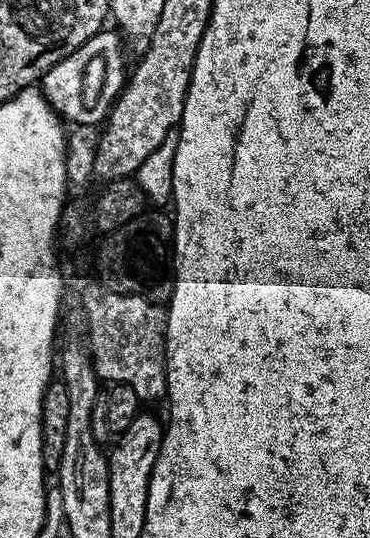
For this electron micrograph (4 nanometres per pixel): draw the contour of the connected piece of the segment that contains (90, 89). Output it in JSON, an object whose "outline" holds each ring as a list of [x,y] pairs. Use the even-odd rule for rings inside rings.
{"outline":[[[104,28],[92,36],[92,40],[76,48],[72,56],[60,60],[60,64],[53,66],[41,80],[42,94],[67,123],[75,122],[78,126],[105,123],[110,117],[110,109],[118,101],[118,96],[128,81],[128,65],[126,66],[126,58],[122,55],[124,42],[111,30]]]}

